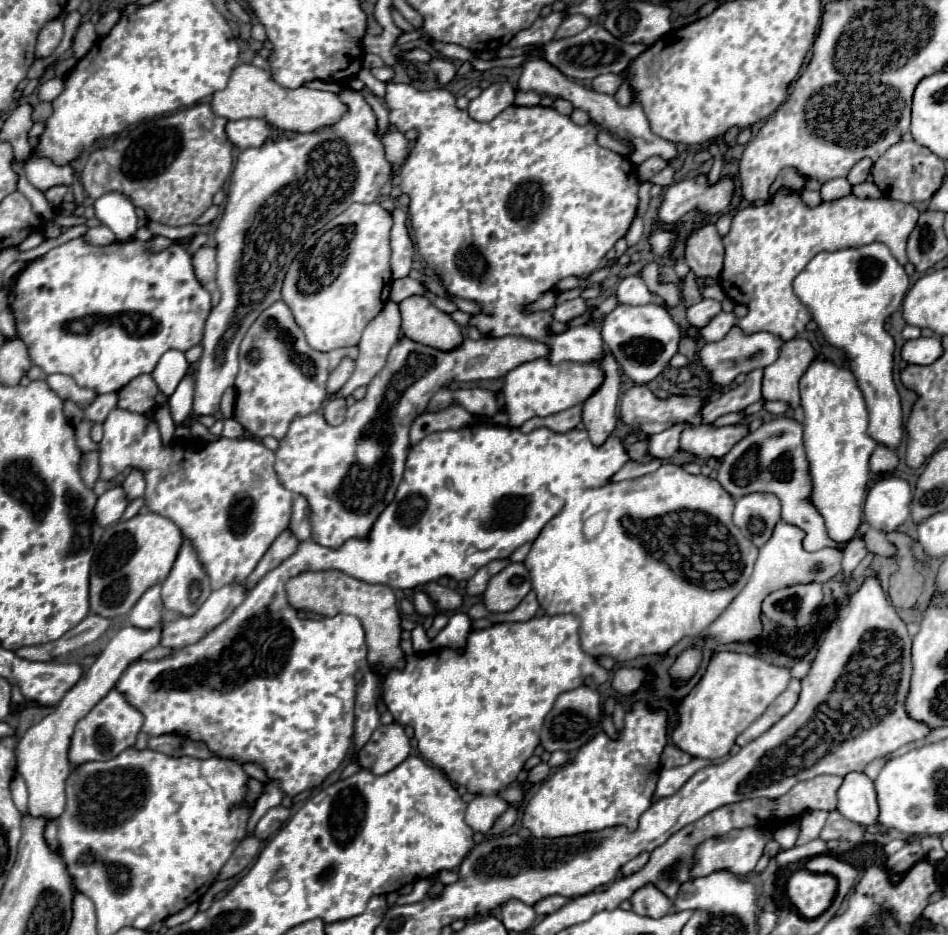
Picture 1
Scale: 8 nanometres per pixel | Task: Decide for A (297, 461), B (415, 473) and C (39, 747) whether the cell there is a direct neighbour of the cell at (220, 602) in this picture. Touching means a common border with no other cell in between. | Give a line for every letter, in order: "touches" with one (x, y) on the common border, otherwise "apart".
A: apart
B: touches (214, 627)
C: touches (160, 636)

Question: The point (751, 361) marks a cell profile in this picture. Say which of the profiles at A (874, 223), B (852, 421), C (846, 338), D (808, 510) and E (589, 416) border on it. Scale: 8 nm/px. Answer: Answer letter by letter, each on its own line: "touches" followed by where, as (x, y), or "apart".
A: touches (766, 332)
B: apart
C: apart
D: apart
E: apart

